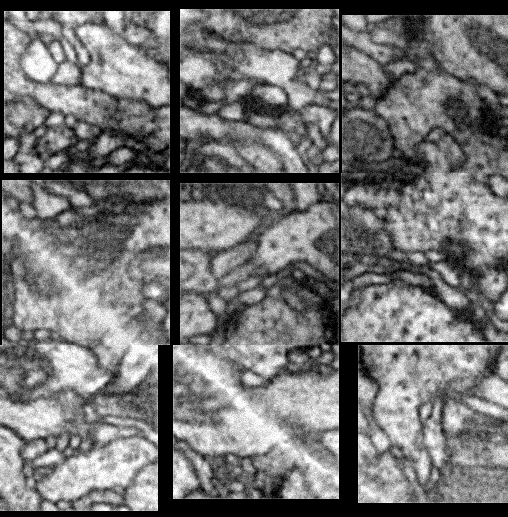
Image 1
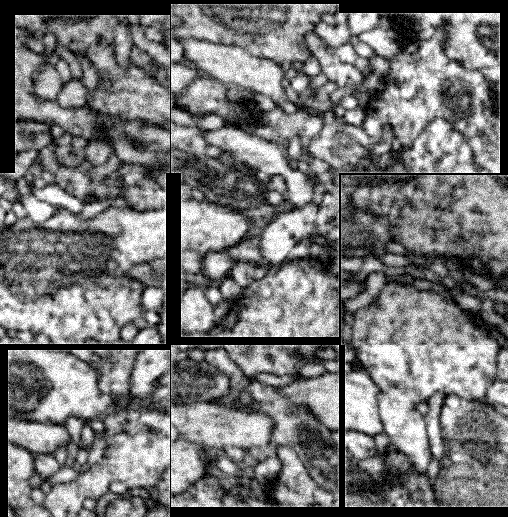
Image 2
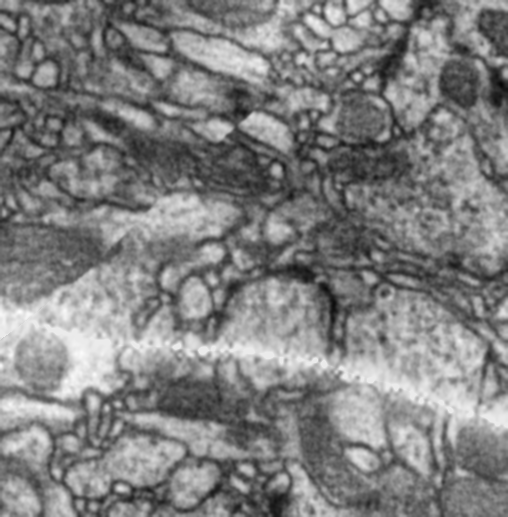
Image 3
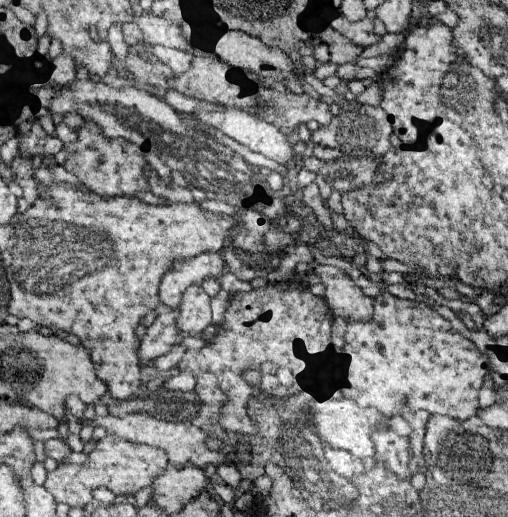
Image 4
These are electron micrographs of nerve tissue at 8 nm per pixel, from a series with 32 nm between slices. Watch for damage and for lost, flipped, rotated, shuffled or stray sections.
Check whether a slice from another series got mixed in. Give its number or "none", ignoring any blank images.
none

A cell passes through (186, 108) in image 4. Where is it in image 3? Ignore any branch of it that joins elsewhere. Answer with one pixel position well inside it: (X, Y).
(162, 106)

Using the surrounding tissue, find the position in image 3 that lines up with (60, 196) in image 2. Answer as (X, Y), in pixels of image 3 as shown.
(53, 192)

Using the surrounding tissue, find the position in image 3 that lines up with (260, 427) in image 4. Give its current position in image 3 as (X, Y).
(279, 421)

